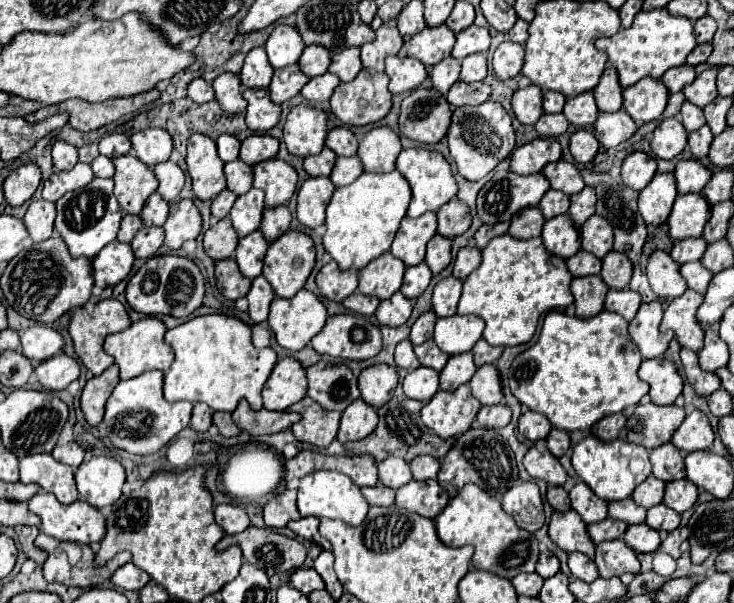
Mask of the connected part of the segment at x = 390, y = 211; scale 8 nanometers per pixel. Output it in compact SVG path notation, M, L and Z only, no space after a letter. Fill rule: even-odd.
M364 172L356 182L336 188L326 208L324 248L332 254L340 268L364 268L370 260L390 250L400 220L406 216L412 192L408 180L400 172L368 174Z

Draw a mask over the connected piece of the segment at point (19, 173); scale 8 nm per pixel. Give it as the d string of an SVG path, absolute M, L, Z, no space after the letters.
M36 164L20 166L4 180L4 198L10 206L22 206L32 198L38 184L40 184L40 168Z

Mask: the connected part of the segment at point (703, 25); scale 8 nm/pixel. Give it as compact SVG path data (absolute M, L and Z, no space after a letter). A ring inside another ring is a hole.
M702 16L700 20L694 22L694 32L696 32L696 40L698 44L702 42L710 42L714 32L716 32L716 20L710 16Z

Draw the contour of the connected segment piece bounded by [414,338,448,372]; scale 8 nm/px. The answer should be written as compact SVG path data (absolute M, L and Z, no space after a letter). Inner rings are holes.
M432 338L426 340L426 342L420 344L420 346L414 346L414 352L416 352L416 356L418 356L418 360L420 360L422 366L434 368L436 372L440 372L440 370L446 366L446 362L448 362L448 354L444 354L444 352L436 346L436 342L434 342Z

